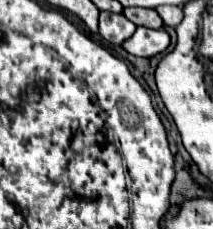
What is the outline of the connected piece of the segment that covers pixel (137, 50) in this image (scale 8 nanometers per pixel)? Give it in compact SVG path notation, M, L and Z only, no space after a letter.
M137 28L135 34L131 38L127 38L121 46L125 52L129 52L133 56L151 58L169 46L169 34L165 30Z

